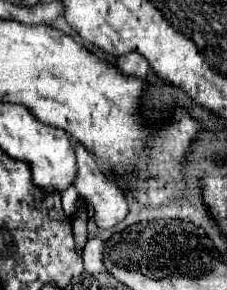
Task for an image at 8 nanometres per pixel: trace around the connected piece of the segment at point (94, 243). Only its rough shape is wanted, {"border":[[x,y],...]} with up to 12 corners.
{"border":[[89,238],[83,264],[89,274],[103,270],[103,240]]}

